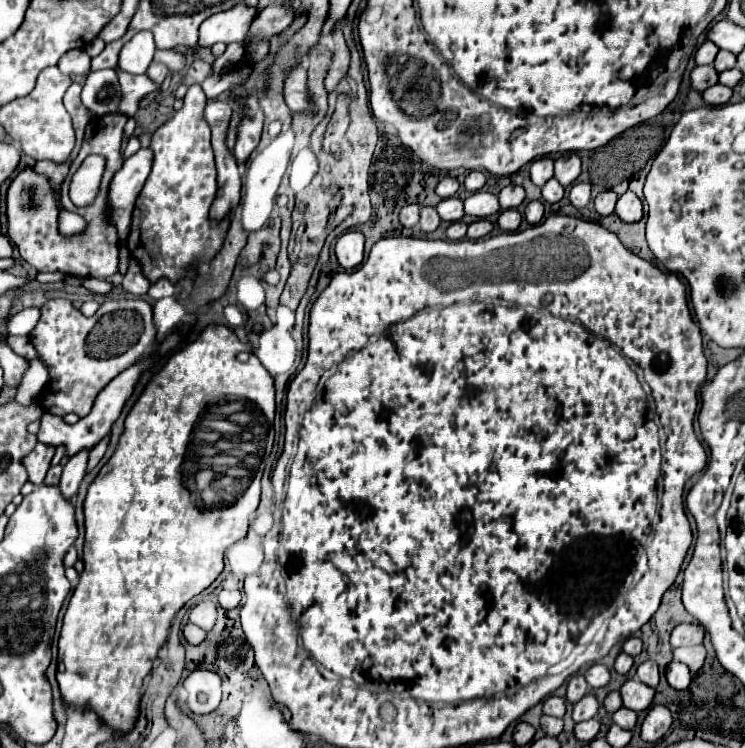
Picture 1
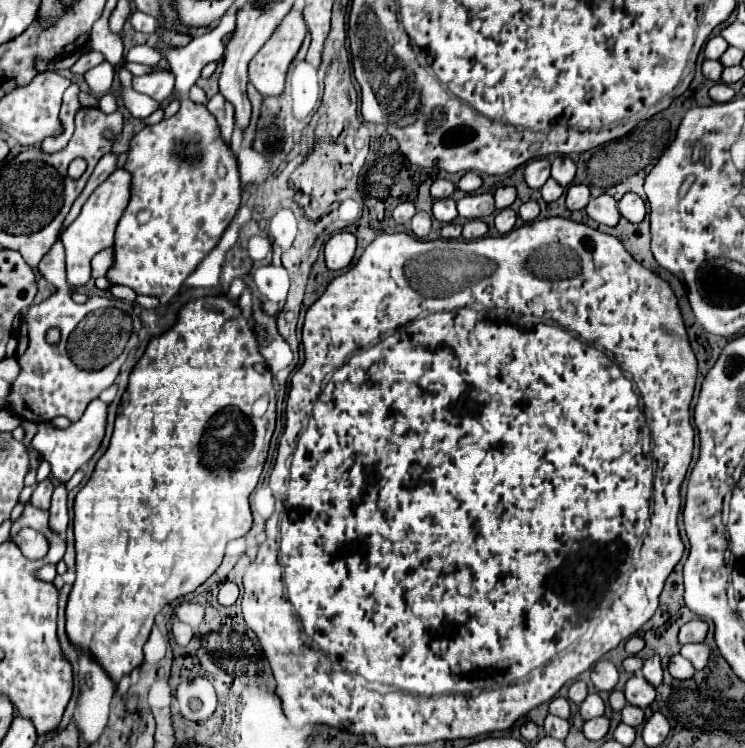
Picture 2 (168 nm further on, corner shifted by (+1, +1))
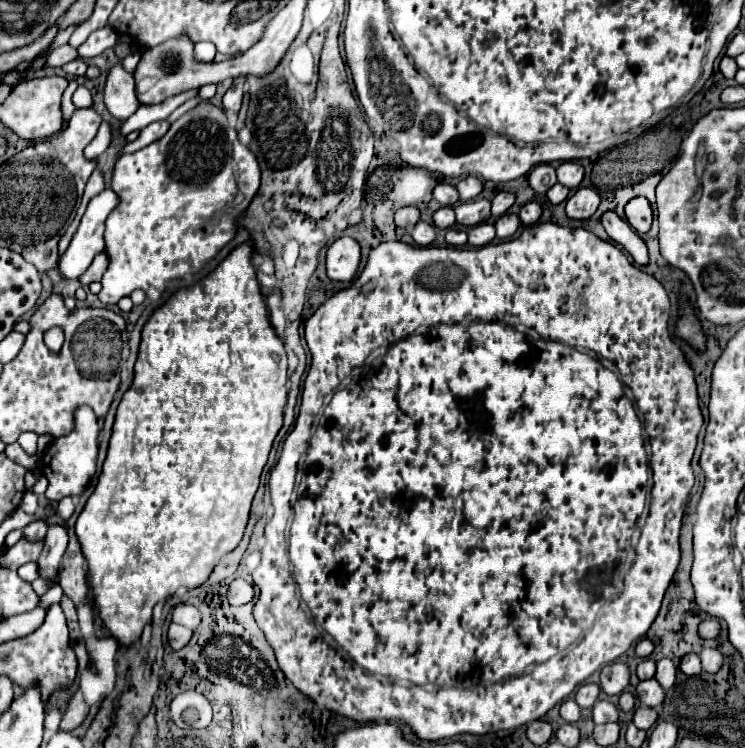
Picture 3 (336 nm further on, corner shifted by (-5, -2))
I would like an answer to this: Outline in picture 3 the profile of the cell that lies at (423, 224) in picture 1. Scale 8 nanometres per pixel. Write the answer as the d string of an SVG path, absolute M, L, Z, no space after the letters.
M420 220L420 222L414 226L414 230L412 230L412 238L414 238L414 242L416 242L418 246L430 246L432 240L436 238L434 226L428 224L428 222L424 222L424 220Z

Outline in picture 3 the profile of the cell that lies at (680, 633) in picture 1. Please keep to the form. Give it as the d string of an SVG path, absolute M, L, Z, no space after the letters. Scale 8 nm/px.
M706 620L706 622L700 622L700 626L698 626L698 634L700 634L700 638L716 638L718 634L720 634L720 624L718 624L718 620Z

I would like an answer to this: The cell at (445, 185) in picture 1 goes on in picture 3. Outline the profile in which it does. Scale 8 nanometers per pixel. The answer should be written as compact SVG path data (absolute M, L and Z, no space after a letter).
M438 184L434 188L434 198L442 204L442 206L456 206L458 204L458 190L452 184Z

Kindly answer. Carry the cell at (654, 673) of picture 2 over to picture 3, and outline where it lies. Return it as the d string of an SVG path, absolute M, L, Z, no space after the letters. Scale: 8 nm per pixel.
M664 658L664 660L658 660L656 662L656 680L662 684L662 688L664 690L668 690L672 684L674 684L674 678L676 678L676 666L674 666L674 662L672 660L668 660L668 658Z

